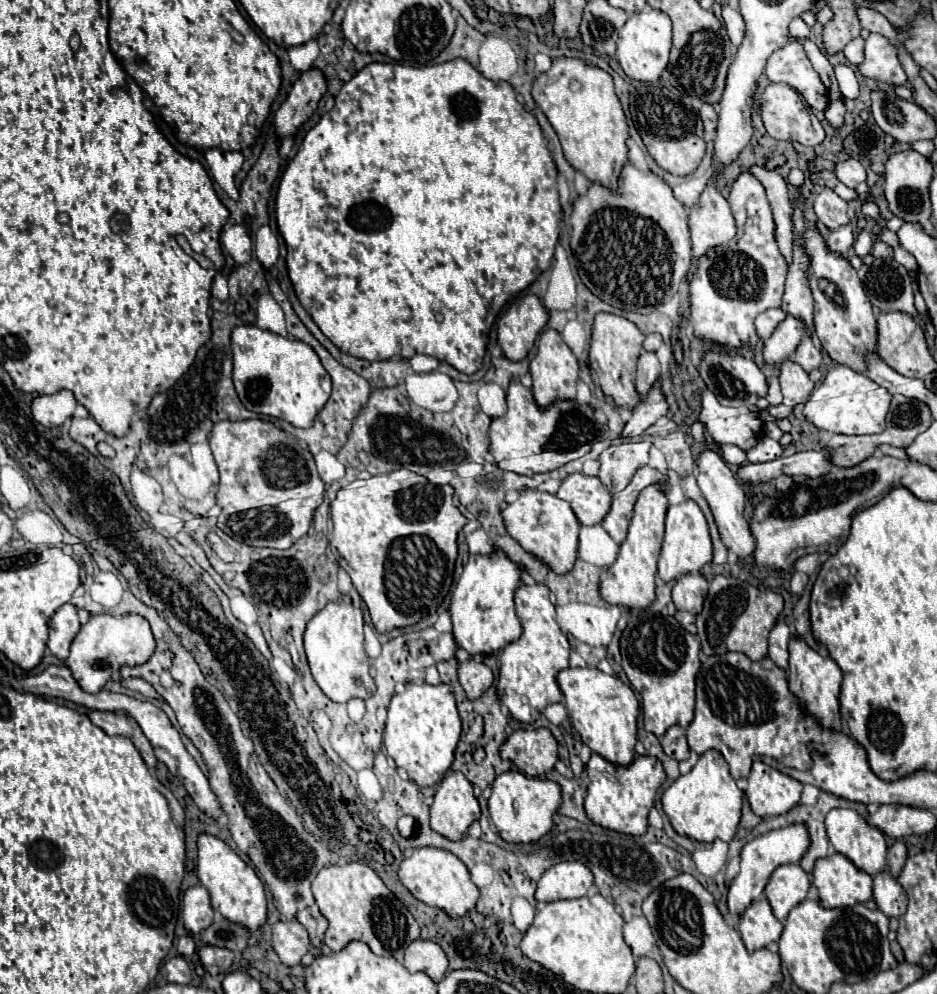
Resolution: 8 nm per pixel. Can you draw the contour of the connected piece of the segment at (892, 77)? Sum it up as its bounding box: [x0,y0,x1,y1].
[858,34,906,86]

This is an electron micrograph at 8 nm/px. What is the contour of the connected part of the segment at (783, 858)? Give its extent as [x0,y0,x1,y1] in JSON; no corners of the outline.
[728,822,810,914]

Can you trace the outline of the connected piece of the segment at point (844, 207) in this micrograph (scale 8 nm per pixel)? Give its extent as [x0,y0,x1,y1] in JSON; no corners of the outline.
[814,188,854,230]

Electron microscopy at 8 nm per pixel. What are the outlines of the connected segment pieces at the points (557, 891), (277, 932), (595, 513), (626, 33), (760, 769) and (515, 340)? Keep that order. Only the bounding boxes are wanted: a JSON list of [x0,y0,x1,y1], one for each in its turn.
[[536,860,594,900],[272,920,310,966],[556,472,612,526],[616,8,672,82],[746,760,802,818],[498,294,550,360]]

